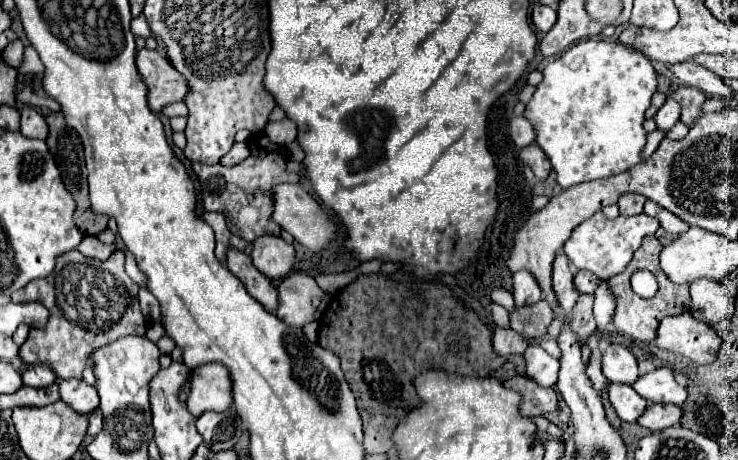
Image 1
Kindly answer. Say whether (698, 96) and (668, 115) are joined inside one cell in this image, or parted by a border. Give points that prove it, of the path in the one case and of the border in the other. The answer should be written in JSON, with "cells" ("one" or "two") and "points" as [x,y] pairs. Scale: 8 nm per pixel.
{"cells":"two","points":[[670,96],[671,98],[677,100],[677,102],[681,103],[682,108],[680,119]]}

